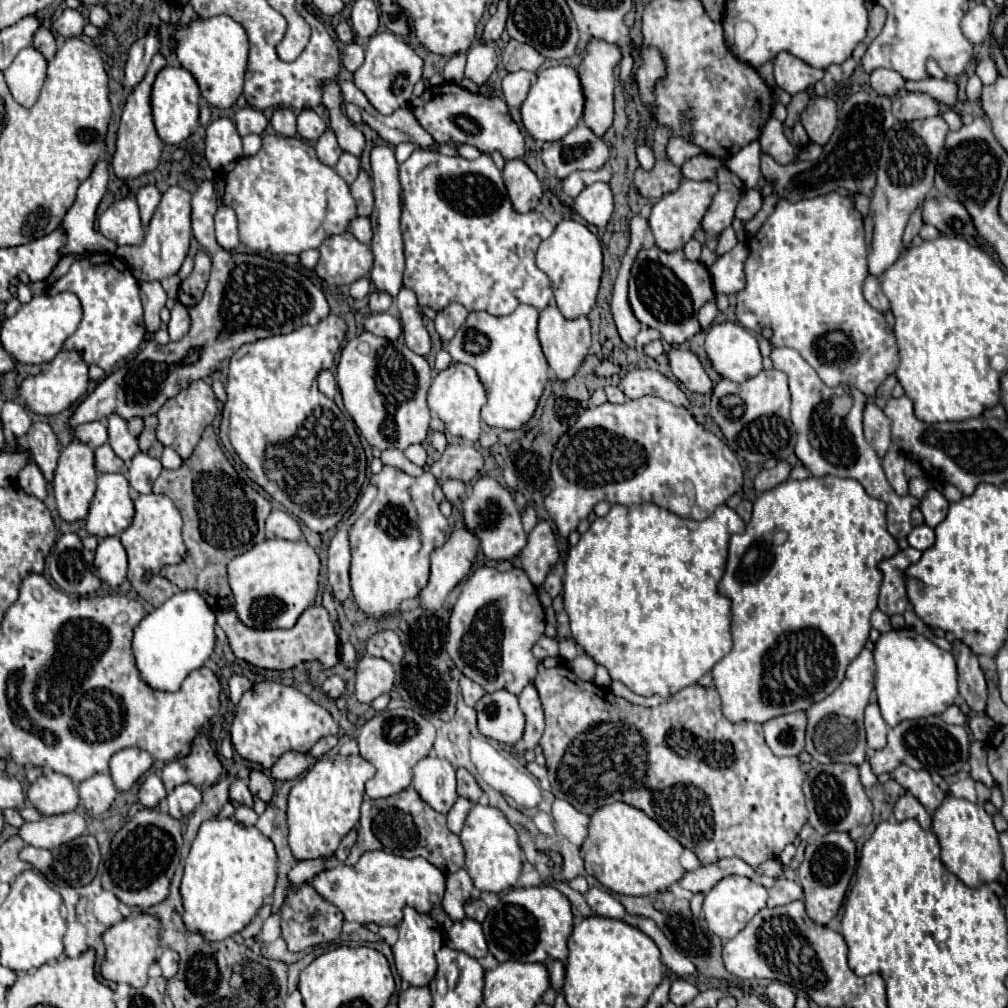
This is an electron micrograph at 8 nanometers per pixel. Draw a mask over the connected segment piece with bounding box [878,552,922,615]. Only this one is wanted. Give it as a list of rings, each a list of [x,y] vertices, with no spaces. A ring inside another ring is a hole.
[[[896,554],[895,556],[884,559],[878,567],[884,573],[884,581],[880,587],[880,599],[878,599],[878,609],[884,611],[886,615],[894,615],[894,613],[904,613],[906,605],[908,605],[908,597],[906,597],[906,567],[911,561],[918,561],[920,554],[913,554],[913,558],[909,558],[908,554]]]

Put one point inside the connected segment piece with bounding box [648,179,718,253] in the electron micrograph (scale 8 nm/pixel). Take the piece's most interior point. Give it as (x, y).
(676, 216)

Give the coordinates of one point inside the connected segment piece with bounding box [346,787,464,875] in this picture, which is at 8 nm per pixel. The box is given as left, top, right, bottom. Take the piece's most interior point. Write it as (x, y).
(403, 824)

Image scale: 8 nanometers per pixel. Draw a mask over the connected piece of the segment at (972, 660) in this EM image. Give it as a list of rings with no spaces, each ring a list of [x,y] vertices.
[[[960,641],[954,643],[954,653],[958,663],[958,685],[960,685],[960,697],[966,701],[966,705],[976,711],[984,713],[986,709],[986,681],[984,673],[978,665],[978,657]]]

